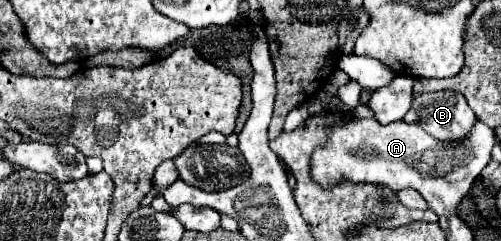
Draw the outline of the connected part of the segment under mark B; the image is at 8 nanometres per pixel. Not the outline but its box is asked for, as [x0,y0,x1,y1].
[404,91,478,141]

